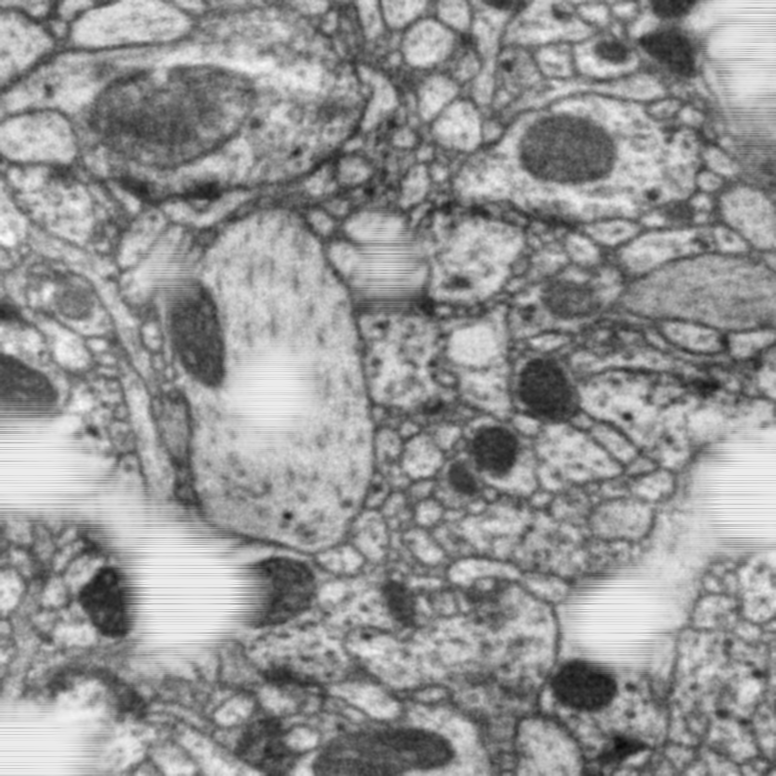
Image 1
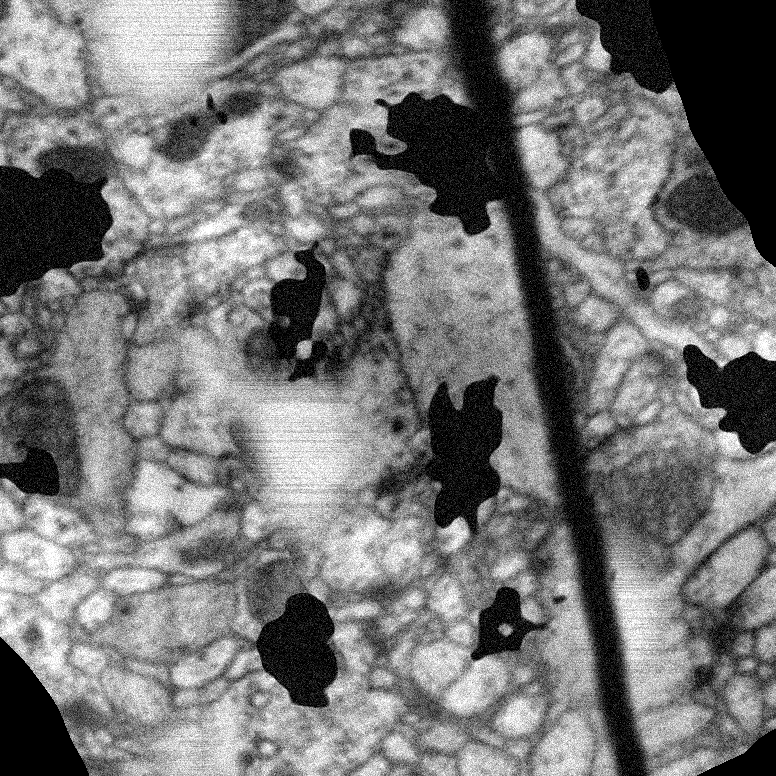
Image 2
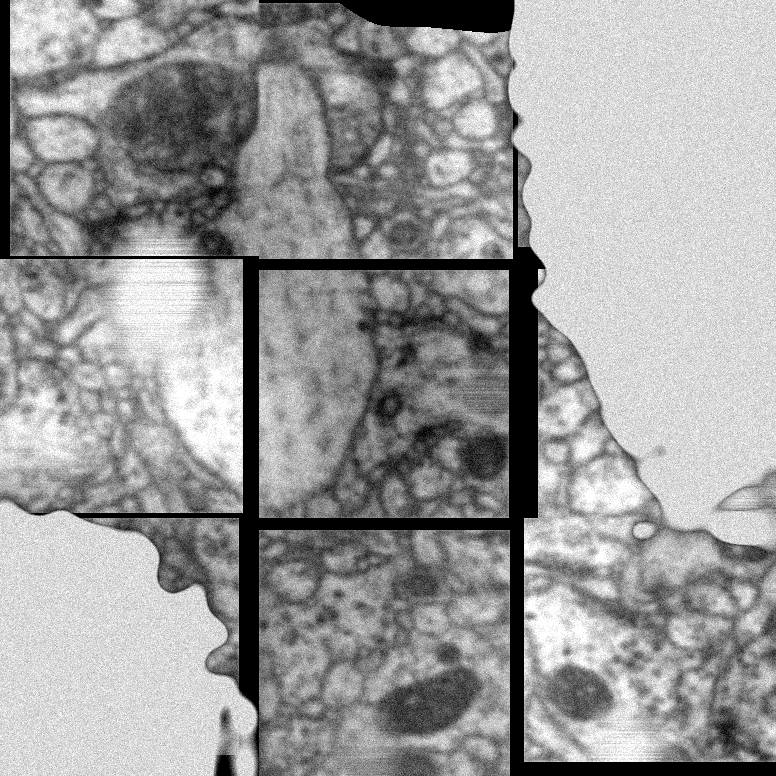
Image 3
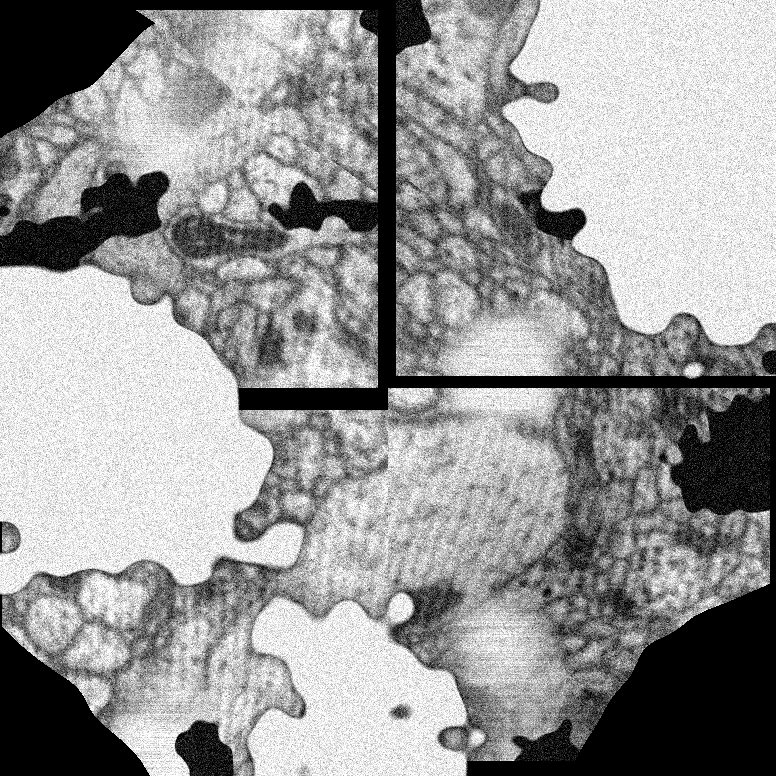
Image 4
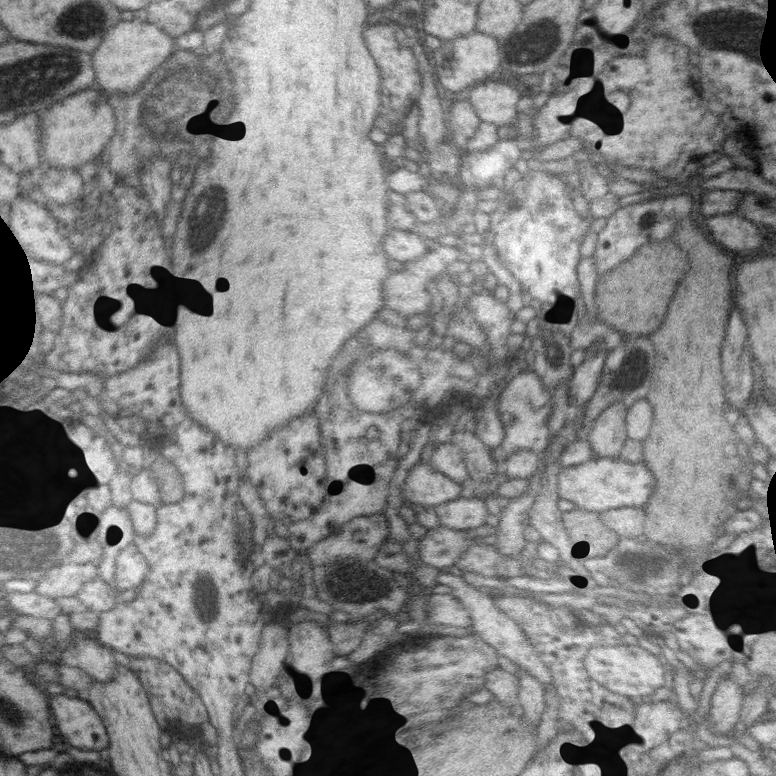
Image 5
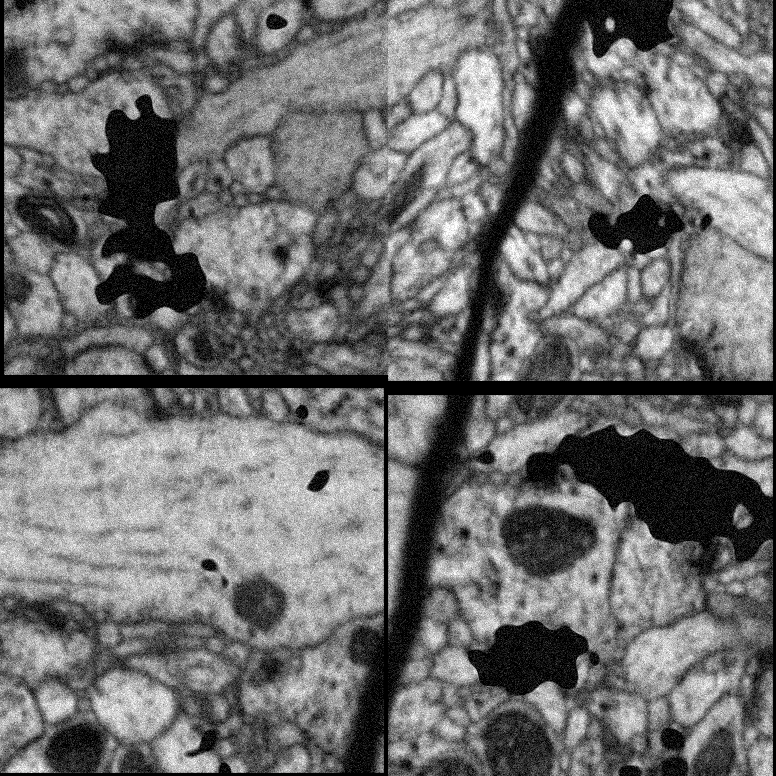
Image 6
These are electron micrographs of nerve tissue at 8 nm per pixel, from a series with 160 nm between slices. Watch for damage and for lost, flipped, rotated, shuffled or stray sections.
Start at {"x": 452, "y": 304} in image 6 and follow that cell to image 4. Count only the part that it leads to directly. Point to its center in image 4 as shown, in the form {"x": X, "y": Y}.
{"x": 363, "y": 276}

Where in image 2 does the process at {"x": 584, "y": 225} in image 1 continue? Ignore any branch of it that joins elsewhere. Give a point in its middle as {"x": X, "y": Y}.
{"x": 247, "y": 659}

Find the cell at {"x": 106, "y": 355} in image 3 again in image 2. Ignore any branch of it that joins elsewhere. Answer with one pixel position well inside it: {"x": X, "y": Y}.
{"x": 594, "y": 314}

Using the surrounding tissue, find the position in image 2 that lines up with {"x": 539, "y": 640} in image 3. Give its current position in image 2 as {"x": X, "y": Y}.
{"x": 133, "y": 185}

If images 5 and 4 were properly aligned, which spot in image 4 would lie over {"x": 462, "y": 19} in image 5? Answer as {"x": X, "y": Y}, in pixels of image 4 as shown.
{"x": 82, "y": 640}

